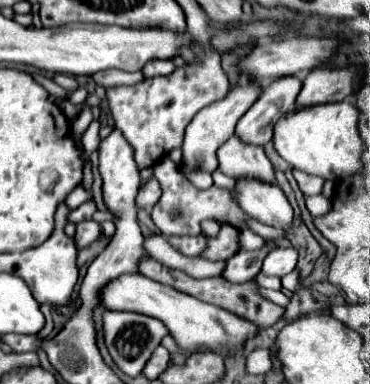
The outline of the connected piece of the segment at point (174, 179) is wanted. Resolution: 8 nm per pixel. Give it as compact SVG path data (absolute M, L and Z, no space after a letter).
M168 156L164 160L154 164L154 178L160 182L162 196L152 208L152 222L160 228L164 236L198 236L200 234L200 224L202 220L214 218L220 224L230 224L236 228L244 228L242 222L248 218L246 212L230 198L230 192L224 188L208 188L208 190L198 190L192 186L192 182L180 172L178 164L174 164Z

